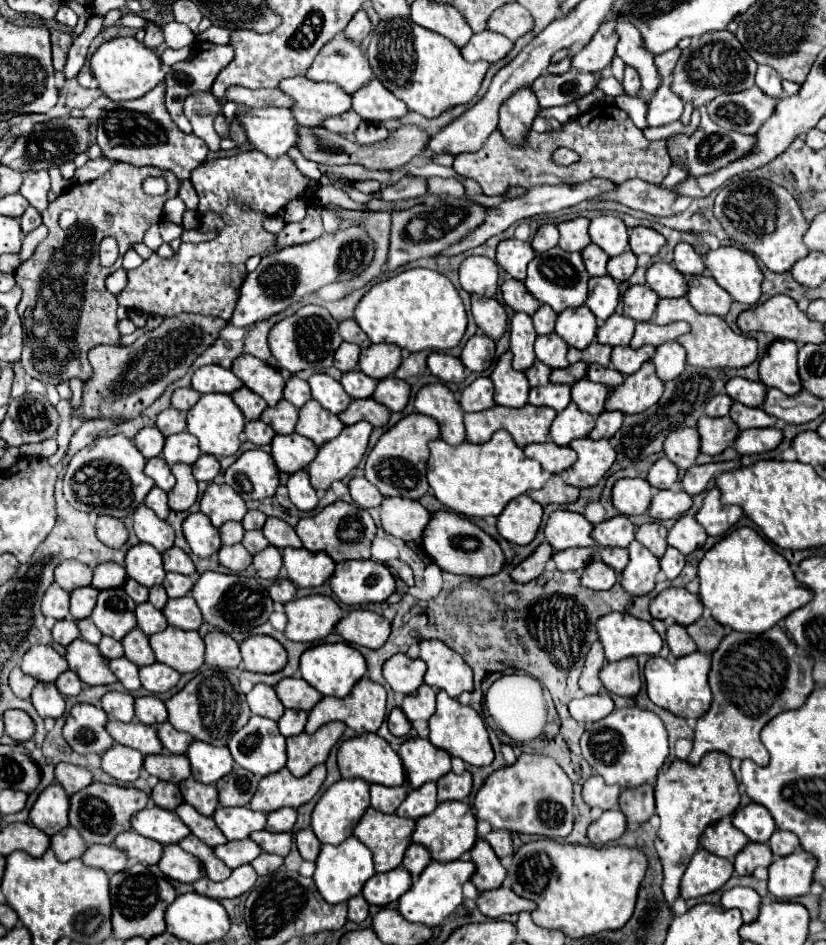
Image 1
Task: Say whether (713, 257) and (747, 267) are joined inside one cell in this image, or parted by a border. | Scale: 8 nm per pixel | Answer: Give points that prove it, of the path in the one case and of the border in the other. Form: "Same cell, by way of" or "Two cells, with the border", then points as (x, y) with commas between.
Same cell, by way of (729, 259)

